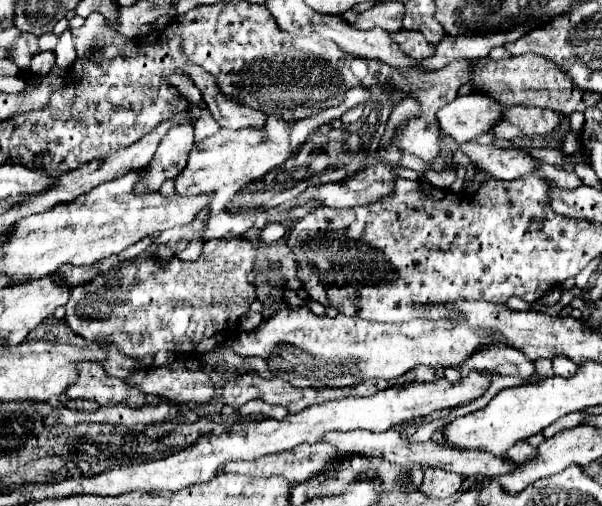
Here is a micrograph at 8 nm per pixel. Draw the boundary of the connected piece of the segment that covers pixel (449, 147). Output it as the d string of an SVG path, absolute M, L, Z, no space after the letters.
M441 136L439 148L445 154L453 154L453 152L461 150L463 154L469 156L469 160L479 170L485 170L485 172L493 174L495 178L501 178L501 180L521 178L523 174L535 172L535 168L539 166L527 152L523 152L519 148L481 146L481 144L475 144L475 142L455 144L455 140L449 138L449 136Z

